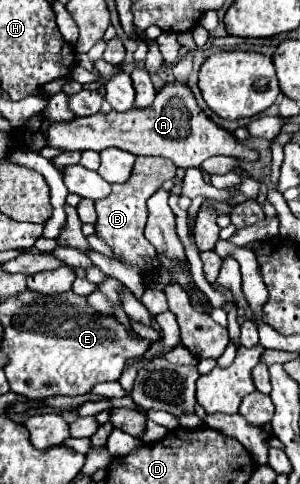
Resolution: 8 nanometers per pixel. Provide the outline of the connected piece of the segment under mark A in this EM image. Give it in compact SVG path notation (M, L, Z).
M169 80L149 108L131 108L127 112L111 110L109 114L97 112L93 116L73 118L71 122L53 122L49 124L49 128L41 128L39 132L45 136L45 142L51 148L101 152L109 146L115 146L135 156L169 158L179 168L199 168L205 158L217 154L257 160L257 152L241 146L231 132L211 122L197 106L189 86L177 80Z

